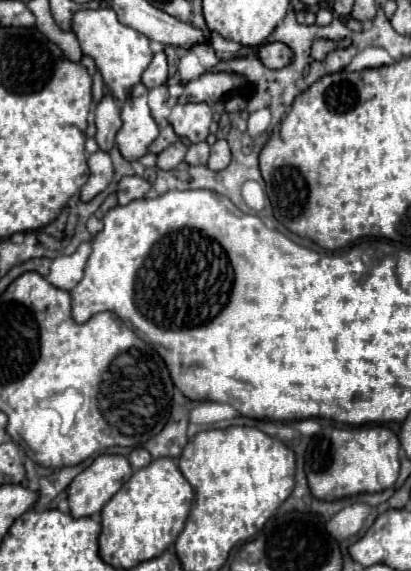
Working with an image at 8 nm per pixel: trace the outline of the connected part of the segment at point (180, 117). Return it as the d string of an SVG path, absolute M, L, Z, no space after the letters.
M176 103L168 115L168 123L174 127L174 133L188 139L190 143L200 143L206 141L208 133L210 133L210 123L212 123L212 111L206 103Z

